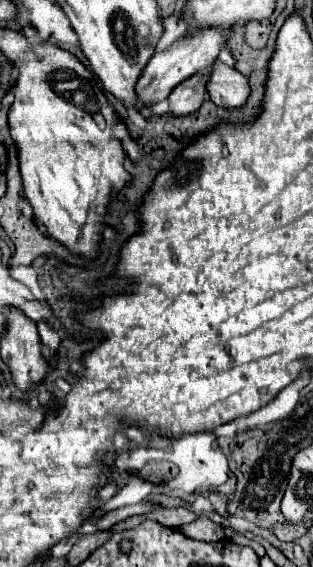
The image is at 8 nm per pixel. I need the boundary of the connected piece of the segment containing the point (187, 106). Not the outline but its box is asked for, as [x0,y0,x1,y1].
[168,72,208,116]

